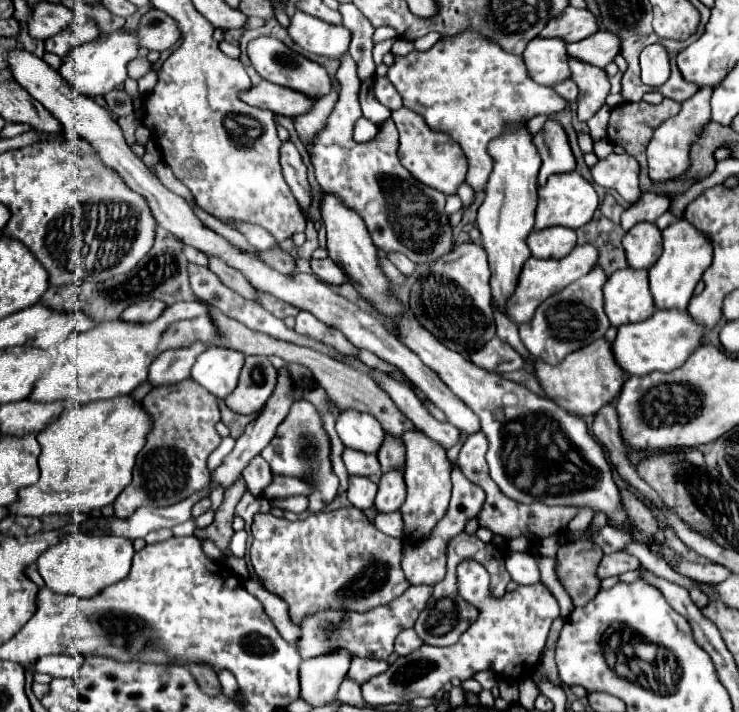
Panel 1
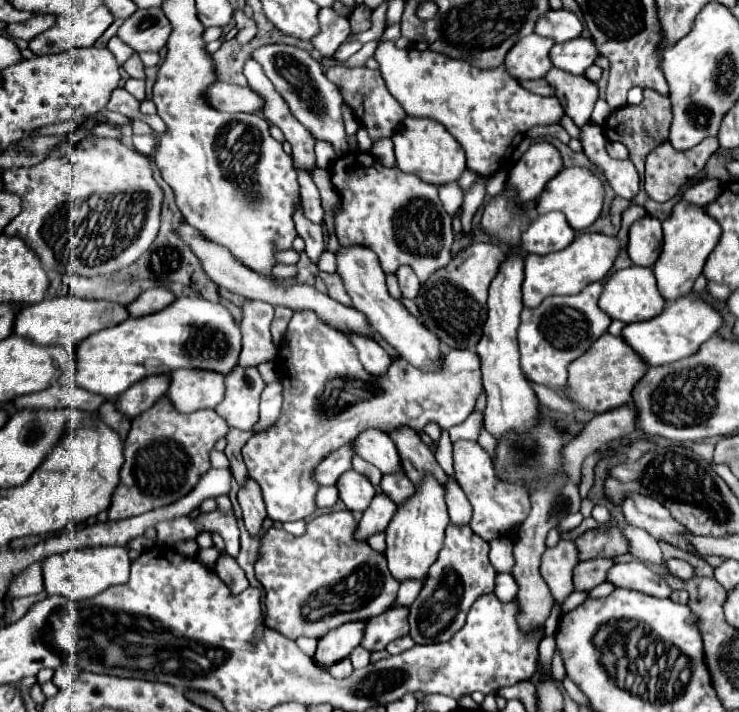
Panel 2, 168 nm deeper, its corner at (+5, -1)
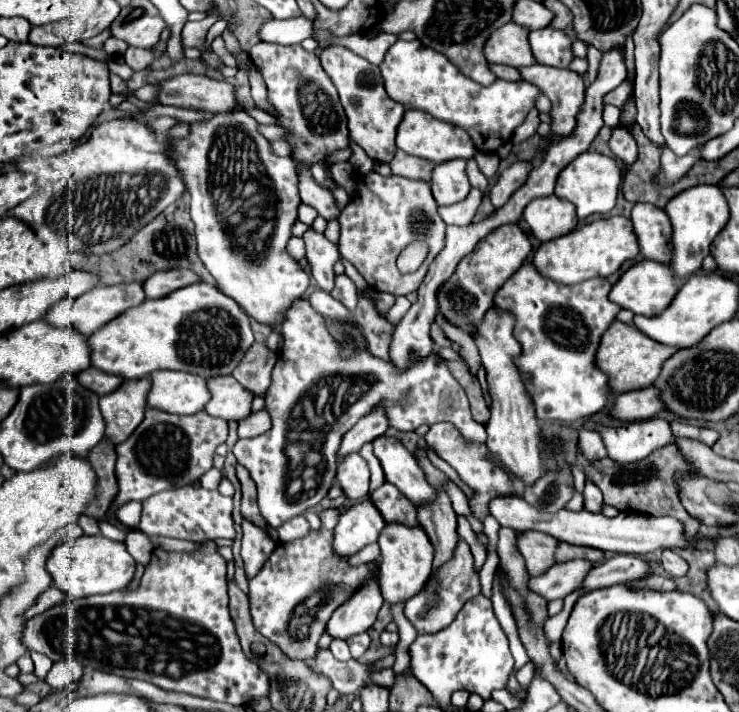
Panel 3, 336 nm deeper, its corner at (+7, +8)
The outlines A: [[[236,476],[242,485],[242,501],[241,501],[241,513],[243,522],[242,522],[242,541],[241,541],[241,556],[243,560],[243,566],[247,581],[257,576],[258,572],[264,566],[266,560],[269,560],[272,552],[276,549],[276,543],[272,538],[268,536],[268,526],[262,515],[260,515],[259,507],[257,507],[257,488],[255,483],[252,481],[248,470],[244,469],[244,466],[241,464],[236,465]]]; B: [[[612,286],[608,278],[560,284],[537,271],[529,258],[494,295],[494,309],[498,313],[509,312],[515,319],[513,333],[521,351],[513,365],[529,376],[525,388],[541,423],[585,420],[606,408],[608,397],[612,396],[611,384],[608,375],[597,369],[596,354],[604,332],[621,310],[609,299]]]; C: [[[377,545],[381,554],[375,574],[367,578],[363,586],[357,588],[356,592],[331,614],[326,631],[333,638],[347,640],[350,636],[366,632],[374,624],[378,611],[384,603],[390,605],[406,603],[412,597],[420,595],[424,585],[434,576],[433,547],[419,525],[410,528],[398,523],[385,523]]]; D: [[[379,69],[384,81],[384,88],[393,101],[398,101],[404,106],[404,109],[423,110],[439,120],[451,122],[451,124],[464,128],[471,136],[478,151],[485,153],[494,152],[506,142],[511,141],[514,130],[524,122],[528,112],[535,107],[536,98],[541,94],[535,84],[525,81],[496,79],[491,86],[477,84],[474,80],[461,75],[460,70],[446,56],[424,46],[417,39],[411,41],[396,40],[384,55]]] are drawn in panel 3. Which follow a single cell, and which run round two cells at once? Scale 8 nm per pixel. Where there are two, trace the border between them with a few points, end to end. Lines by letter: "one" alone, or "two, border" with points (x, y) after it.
A: two, border (244, 519), (259, 527), (267, 535)
B: one
C: two, border (376, 571), (380, 595), (385, 602)
D: one

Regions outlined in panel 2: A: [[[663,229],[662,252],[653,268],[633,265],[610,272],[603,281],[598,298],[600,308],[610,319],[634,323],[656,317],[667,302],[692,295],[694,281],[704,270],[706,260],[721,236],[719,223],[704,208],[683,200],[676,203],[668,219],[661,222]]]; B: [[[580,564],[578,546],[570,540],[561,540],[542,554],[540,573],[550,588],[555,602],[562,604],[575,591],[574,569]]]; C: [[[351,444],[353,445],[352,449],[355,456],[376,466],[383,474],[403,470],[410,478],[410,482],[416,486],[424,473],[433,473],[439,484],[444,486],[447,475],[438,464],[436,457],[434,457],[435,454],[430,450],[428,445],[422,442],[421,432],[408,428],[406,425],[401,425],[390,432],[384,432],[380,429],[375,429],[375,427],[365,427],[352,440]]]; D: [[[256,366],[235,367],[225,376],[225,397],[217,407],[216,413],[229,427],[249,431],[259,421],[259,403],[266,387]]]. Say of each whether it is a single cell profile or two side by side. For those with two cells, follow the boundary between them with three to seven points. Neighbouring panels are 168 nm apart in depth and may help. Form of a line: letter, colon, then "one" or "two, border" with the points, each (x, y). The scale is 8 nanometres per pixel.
A: two, border (653, 268), (657, 291), (666, 302)
B: one
C: two, border (387, 432), (395, 445), (401, 469)
D: one

